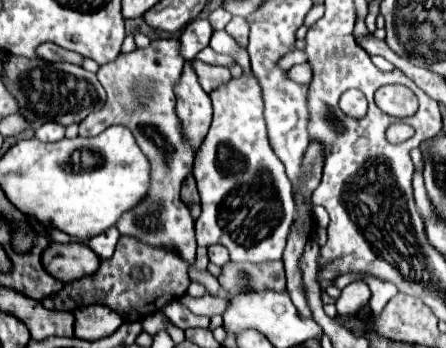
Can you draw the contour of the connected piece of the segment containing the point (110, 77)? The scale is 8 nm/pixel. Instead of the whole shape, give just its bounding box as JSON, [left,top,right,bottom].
[80,39,220,297]

